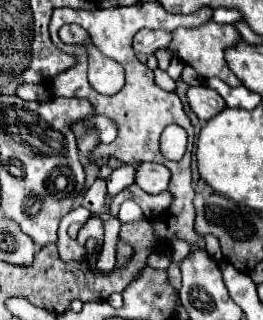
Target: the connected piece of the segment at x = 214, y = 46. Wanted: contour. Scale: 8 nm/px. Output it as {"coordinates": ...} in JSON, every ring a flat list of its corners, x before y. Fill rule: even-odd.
{"coordinates":[[209,20,207,24,203,24,199,28,177,28,177,30,173,30,169,50,173,56,177,56,185,64,193,66,201,78,217,76,229,86,241,86,241,80,229,70,229,66,225,62,225,50,231,46,237,46,237,42,241,42,241,36,233,24,215,24,213,20]]}

